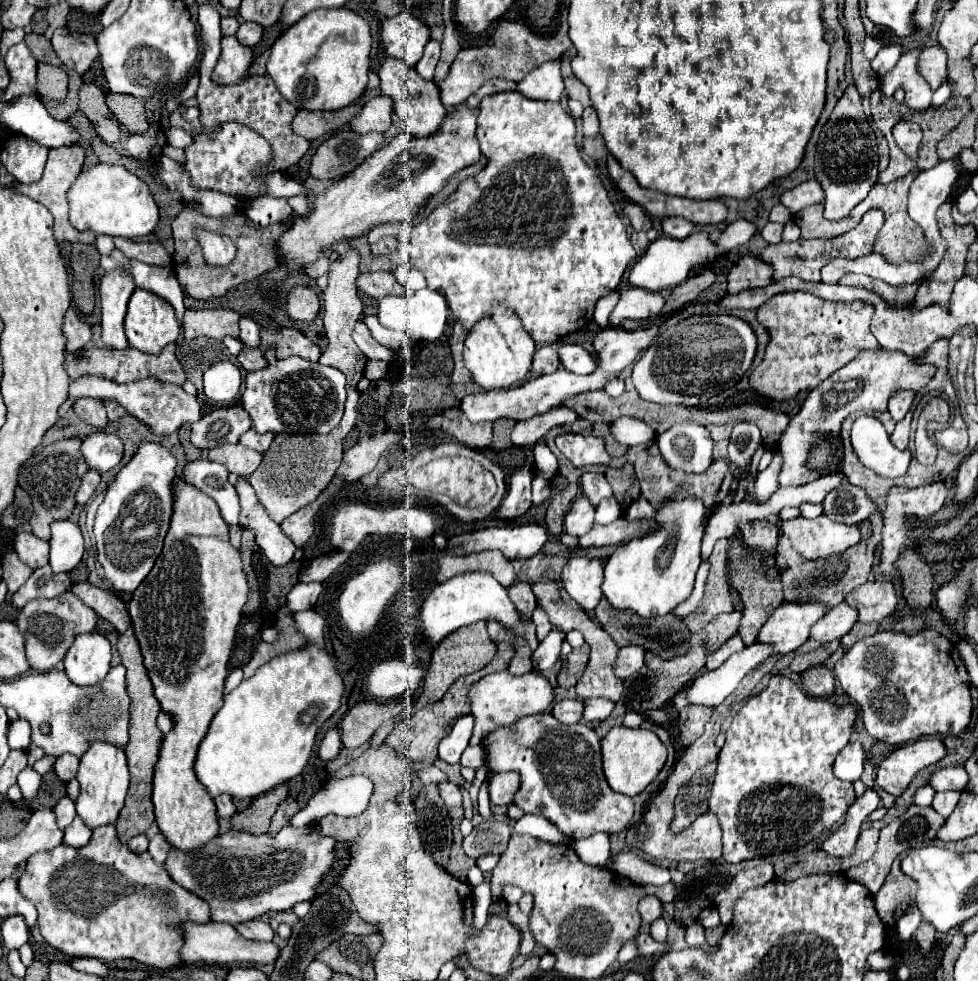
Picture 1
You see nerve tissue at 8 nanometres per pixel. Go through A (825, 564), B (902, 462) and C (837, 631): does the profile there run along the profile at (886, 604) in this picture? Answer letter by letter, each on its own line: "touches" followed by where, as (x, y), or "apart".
A: touches (854, 589)
B: apart
C: touches (853, 609)

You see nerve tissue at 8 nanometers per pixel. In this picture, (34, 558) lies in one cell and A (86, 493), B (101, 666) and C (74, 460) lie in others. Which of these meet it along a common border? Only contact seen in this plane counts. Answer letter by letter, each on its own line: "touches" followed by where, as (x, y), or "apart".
A: apart
B: apart
C: touches (39, 537)

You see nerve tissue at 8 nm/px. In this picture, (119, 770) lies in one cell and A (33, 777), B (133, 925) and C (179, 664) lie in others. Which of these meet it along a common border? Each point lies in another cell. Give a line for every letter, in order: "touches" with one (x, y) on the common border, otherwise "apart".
A: apart
B: touches (103, 824)
C: apart

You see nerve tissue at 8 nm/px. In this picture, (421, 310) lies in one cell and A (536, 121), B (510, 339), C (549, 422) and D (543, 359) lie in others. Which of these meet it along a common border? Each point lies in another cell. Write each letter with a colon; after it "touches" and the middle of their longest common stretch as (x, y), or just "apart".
A: touches (445, 299)
B: apart
C: apart
D: apart

